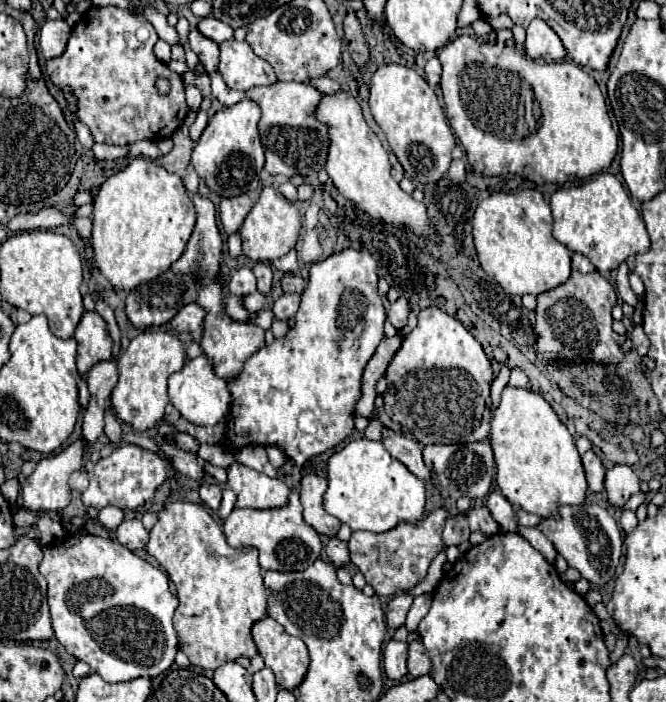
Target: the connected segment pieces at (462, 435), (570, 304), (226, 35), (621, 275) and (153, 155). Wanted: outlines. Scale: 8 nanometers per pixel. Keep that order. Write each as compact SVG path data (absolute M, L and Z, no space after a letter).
M439 307L421 309L417 315L417 327L405 335L401 347L393 355L387 367L387 391L383 395L385 413L415 441L429 443L471 443L489 435L489 387L495 377L493 367L483 353L481 343L461 325L459 319L447 315Z
M573 271L569 281L537 295L535 327L533 327L533 349L541 363L595 363L595 365L617 365L623 359L621 345L623 335L611 329L611 309L617 303L613 285L599 273Z
M215 17L201 19L201 23L197 25L197 29L201 29L201 33L205 33L205 37L209 37L209 39L213 39L217 43L233 39L233 29L227 23L215 19Z
M621 263L621 265L619 265L619 273L617 273L617 291L619 291L619 295L621 295L621 299L623 299L625 303L629 303L629 305L639 305L641 299L633 293L633 289L631 289L631 285L629 285L629 279L627 279L627 273L629 273L627 263Z
M135 141L131 145L131 151L129 151L129 157L147 157L147 159L161 159L163 153L159 151L157 143L155 141Z

